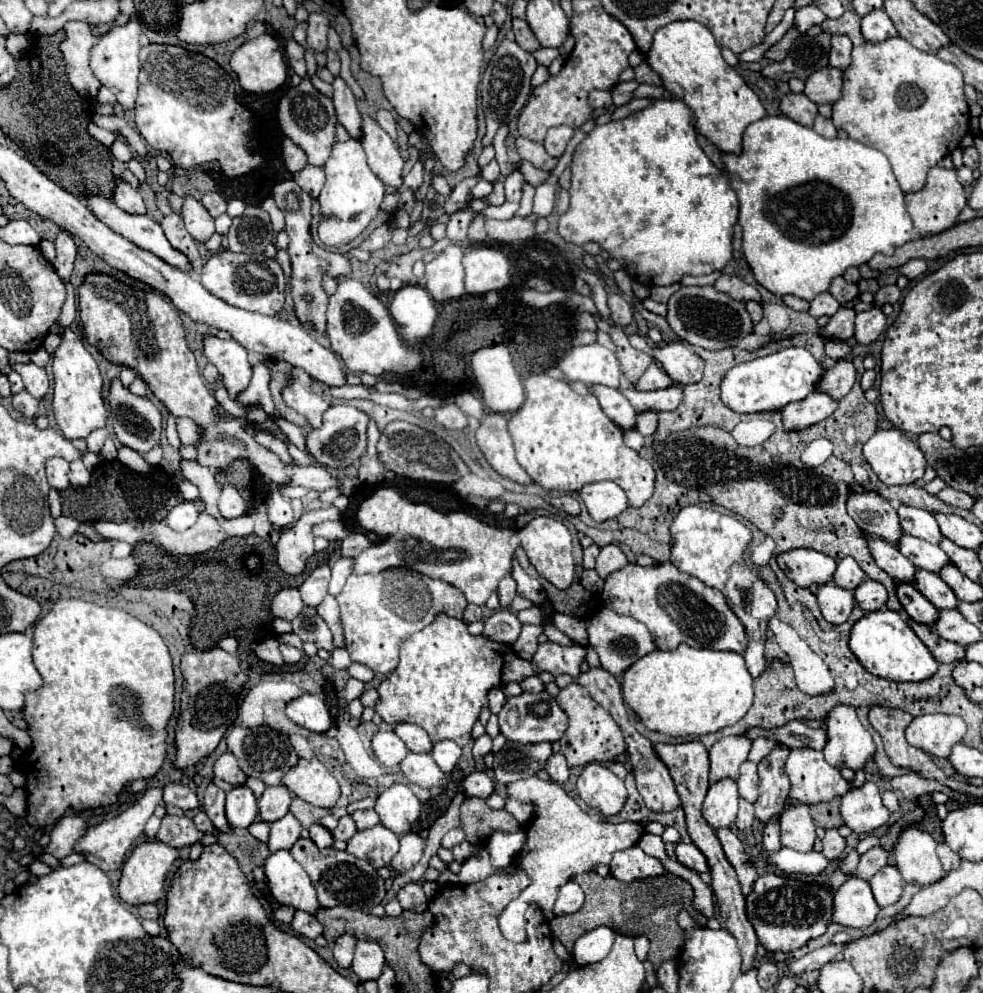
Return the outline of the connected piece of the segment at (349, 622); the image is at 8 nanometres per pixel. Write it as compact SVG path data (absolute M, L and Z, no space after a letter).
M406 567L386 569L378 575L352 573L336 599L340 603L340 621L344 627L346 649L352 661L368 665L374 673L382 675L388 675L396 669L398 651L404 639L430 625L440 613L462 619L468 605L462 593L452 585L444 581L434 581Z

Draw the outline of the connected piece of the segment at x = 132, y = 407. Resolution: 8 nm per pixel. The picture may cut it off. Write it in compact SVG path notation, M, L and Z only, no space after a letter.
M114 379L110 383L110 393L108 393L108 403L110 403L110 417L112 417L112 427L114 433L118 437L118 441L134 451L138 451L140 455L148 453L150 447L160 443L160 431L162 431L162 417L160 411L156 409L156 405L146 399L146 397L138 397L134 393L130 393L128 387L122 385L120 379Z

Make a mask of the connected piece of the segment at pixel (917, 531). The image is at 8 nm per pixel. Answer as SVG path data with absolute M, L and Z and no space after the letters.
M900 505L898 515L900 515L900 523L902 523L904 533L910 533L910 535L920 537L920 539L926 539L926 541L930 541L934 545L940 543L942 533L940 533L938 523L936 523L936 519L934 519L934 515L930 511Z

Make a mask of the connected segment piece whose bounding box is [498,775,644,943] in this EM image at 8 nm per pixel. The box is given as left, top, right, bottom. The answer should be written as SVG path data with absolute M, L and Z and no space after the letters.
M536 775L528 779L520 779L506 785L508 797L514 797L522 803L530 803L536 807L536 815L532 815L532 823L526 825L526 841L520 849L520 855L514 861L516 869L522 869L530 885L520 891L520 895L510 901L504 911L498 915L498 925L502 935L508 941L522 943L526 939L524 929L524 911L528 905L538 905L542 913L552 919L552 907L556 901L558 889L572 877L582 873L596 871L598 865L610 865L610 859L614 851L624 851L628 847L634 847L638 839L642 837L644 829L640 823L608 823L608 821L596 821L588 817L574 799L554 781L542 781Z

